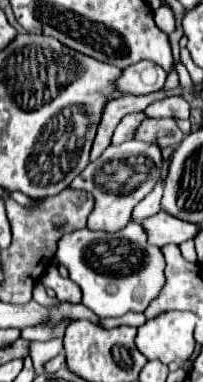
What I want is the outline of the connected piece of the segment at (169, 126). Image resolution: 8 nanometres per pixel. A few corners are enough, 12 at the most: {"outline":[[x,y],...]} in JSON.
{"outline":[[145,118],[135,130],[137,140],[179,144],[183,132],[171,118]]}

